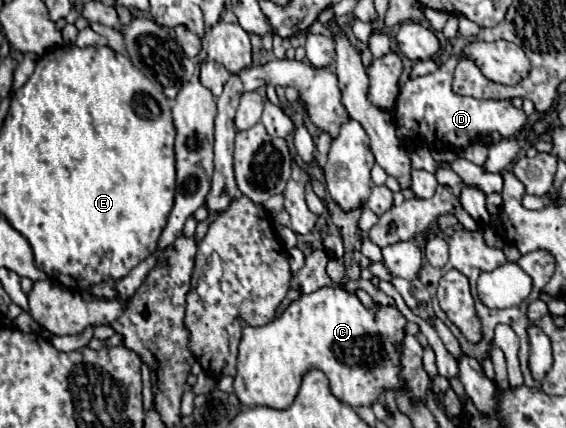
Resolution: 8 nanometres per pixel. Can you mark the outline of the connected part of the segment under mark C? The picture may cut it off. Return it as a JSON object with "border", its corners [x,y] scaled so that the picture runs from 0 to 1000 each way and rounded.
{"border":[[[572,671],[534,689],[484,750],[463,764],[431,764],[413,918],[431,946],[505,956],[527,918],[534,876],[544,862],[569,862],[601,937],[622,951],[657,946],[678,909],[707,904],[700,801],[714,787],[714,759],[717,741],[700,717],[675,717],[675,736],[657,731],[611,675]]]}

